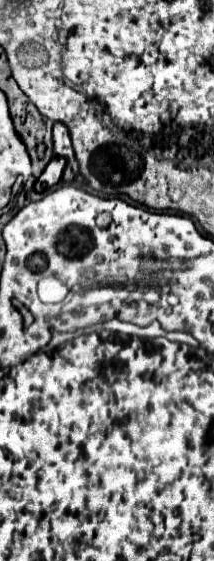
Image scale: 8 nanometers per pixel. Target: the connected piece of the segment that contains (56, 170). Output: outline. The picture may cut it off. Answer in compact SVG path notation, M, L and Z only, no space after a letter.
M63 157L51 159L51 163L41 173L41 177L35 181L35 189L45 189L45 187L57 185L59 179L61 179L61 175L63 175L63 169L65 169L65 159Z

